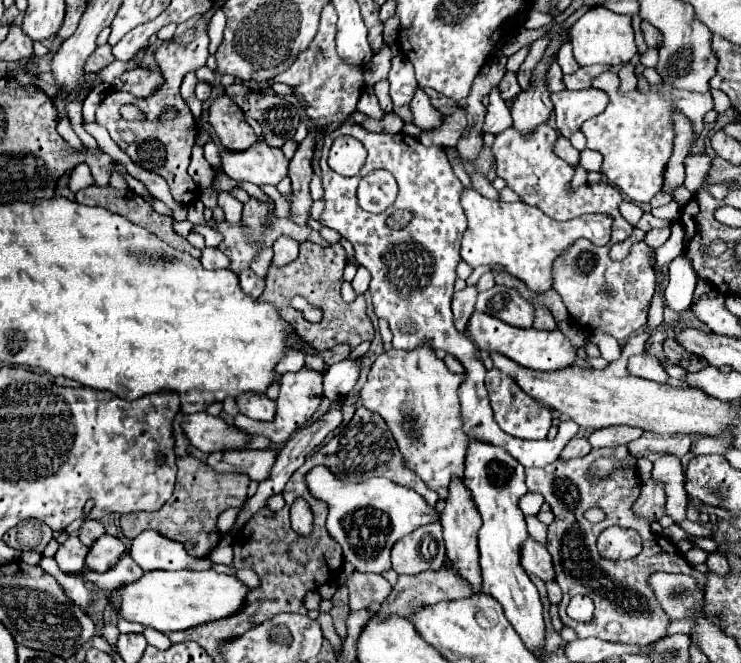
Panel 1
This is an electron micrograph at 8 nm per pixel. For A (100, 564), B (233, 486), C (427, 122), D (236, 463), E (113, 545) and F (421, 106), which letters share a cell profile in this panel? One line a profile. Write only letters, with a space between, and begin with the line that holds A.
A E
B
C F
D

